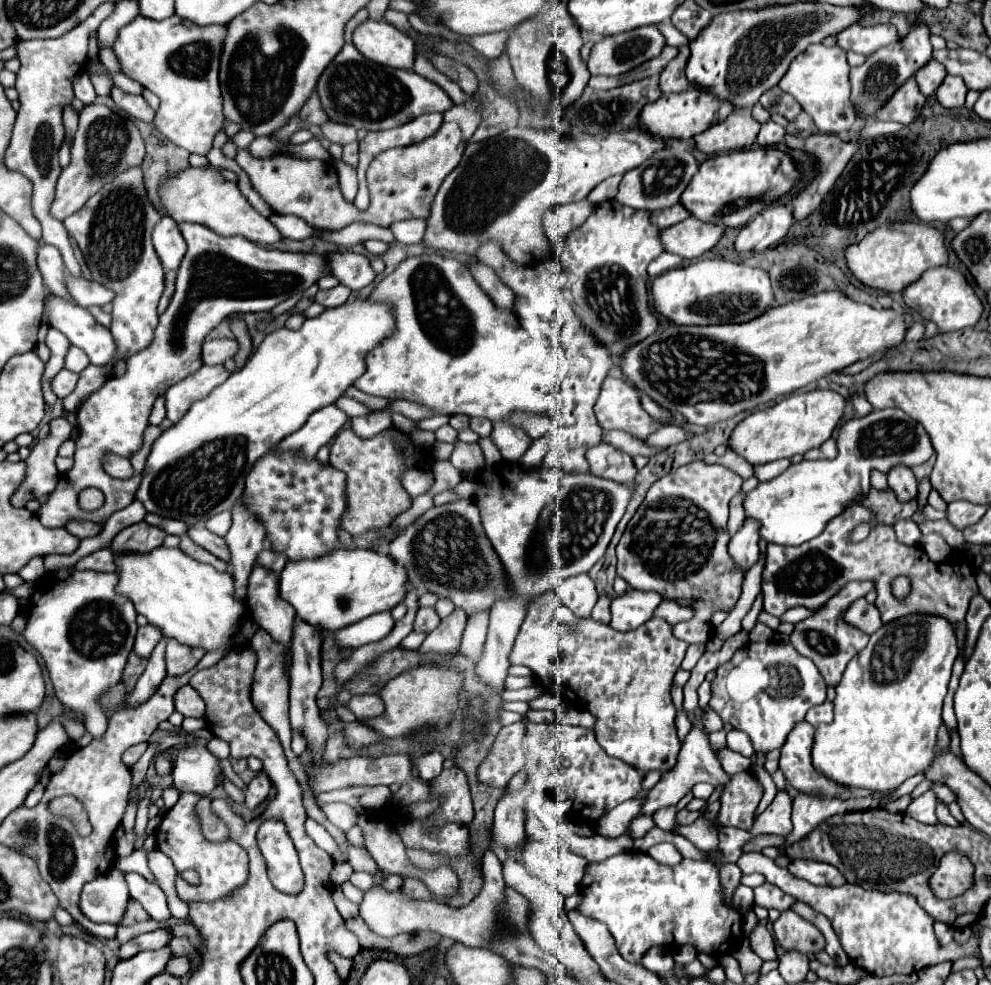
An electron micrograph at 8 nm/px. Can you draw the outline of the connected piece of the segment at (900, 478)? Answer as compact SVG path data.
M893 468L889 472L889 488L899 502L911 502L917 496L917 480L909 468Z

